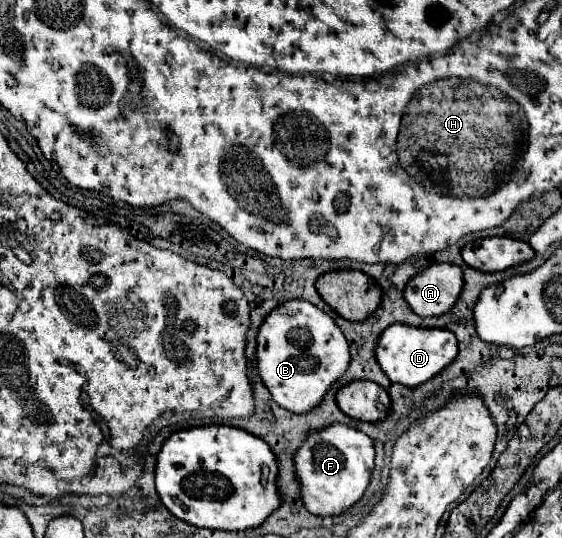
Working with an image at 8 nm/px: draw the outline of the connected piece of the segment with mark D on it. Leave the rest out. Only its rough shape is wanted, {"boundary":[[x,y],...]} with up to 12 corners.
{"boundary":[[395,323],[377,341],[383,373],[407,387],[457,355],[445,329]]}

